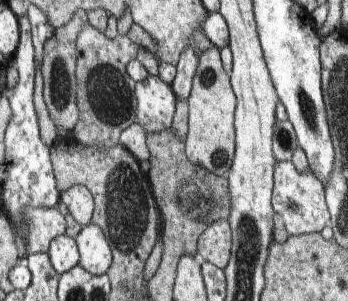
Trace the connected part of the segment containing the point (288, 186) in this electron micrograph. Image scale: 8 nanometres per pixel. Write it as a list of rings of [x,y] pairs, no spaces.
[[[277,161],[274,168],[272,207],[284,220],[284,228],[290,235],[320,233],[329,225],[330,212],[326,203],[324,184],[309,170],[300,173],[292,161]]]

